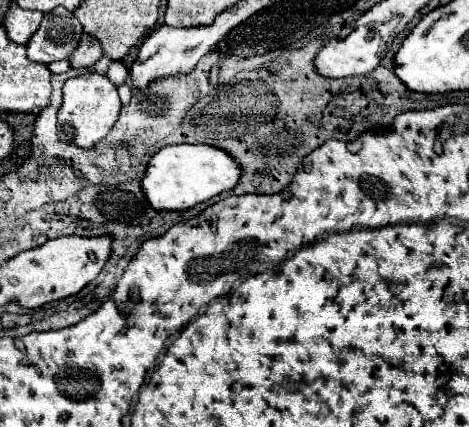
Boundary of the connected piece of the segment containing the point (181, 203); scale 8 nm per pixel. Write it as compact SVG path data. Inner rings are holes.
M179 144L161 148L149 160L145 178L141 180L141 190L155 210L189 210L199 202L233 190L239 176L241 168L237 168L227 152L221 152L219 148L207 144Z

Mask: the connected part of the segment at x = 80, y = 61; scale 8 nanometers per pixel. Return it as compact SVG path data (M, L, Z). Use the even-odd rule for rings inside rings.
M83 32L81 34L81 40L75 48L75 52L67 58L71 68L89 68L93 62L97 62L99 58L103 56L103 50L101 50L101 42L97 38L93 38L91 34Z

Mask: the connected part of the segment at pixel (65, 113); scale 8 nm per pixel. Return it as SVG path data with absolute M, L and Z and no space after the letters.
M87 72L81 76L69 78L63 84L63 104L57 112L57 126L63 132L67 142L77 144L81 148L93 148L99 140L107 136L107 132L117 122L119 108L121 108L121 100L115 84L103 74Z

